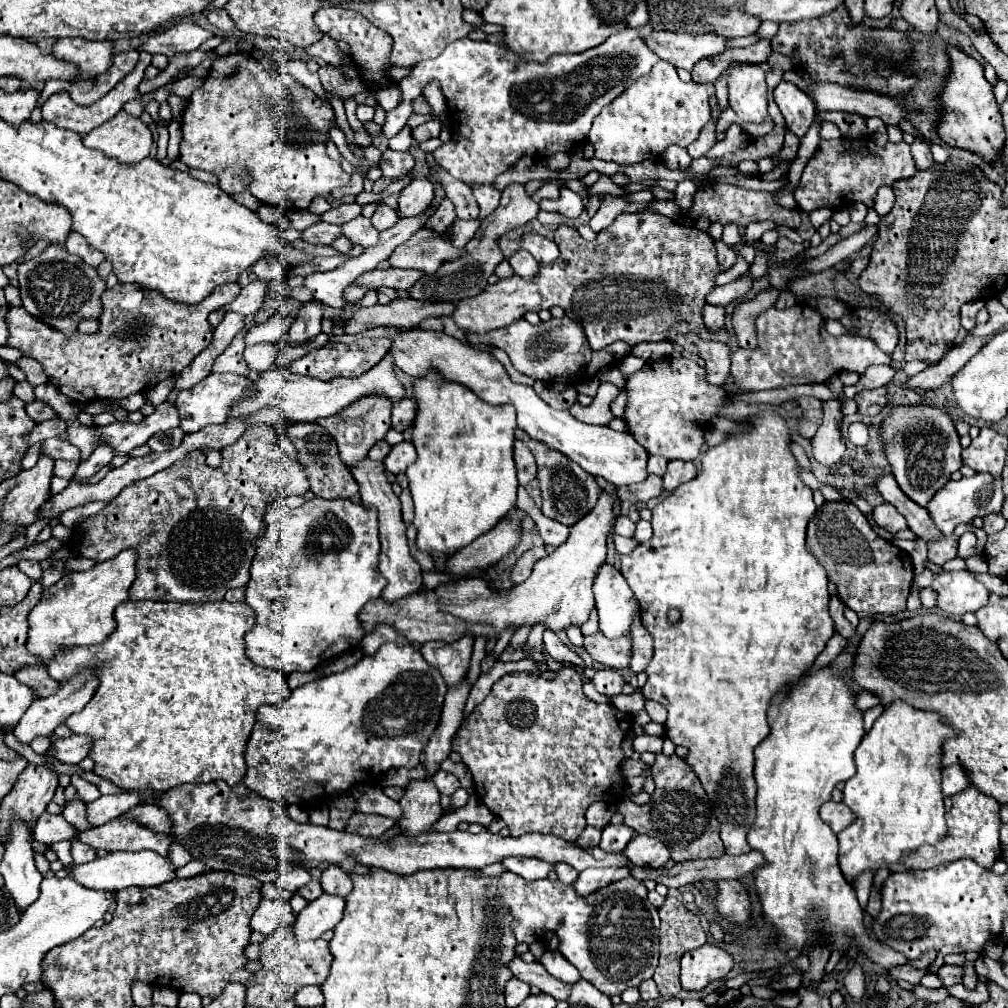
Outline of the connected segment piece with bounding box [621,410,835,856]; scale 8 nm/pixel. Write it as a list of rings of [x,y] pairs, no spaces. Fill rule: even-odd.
[[[763,410],[759,414],[747,416],[743,422],[749,424],[751,428],[727,432],[725,440],[719,446],[707,448],[707,452],[701,458],[699,474],[691,482],[675,488],[667,498],[663,498],[661,504],[657,504],[651,510],[653,512],[651,540],[637,544],[637,548],[631,554],[621,556],[621,574],[627,580],[627,584],[631,586],[631,590],[635,590],[635,596],[641,604],[641,622],[655,640],[655,654],[653,654],[649,666],[645,668],[645,674],[649,676],[649,680],[641,692],[645,694],[647,700],[657,700],[667,708],[667,712],[669,712],[667,722],[665,722],[667,736],[673,740],[673,744],[685,746],[689,750],[689,756],[685,760],[693,766],[695,774],[699,776],[699,780],[713,804],[715,816],[719,818],[721,840],[725,844],[725,852],[733,854],[733,856],[745,854],[751,850],[745,840],[745,834],[747,834],[751,822],[755,820],[757,786],[755,786],[755,778],[753,778],[753,764],[755,764],[753,750],[769,734],[767,710],[771,706],[771,700],[783,688],[787,688],[787,684],[797,682],[813,666],[815,658],[821,654],[827,640],[835,634],[835,622],[829,616],[827,572],[817,562],[817,558],[813,558],[805,548],[805,532],[807,532],[809,520],[815,514],[815,502],[813,502],[813,490],[807,484],[803,484],[803,480],[799,478],[799,464],[791,452],[791,444],[793,444],[791,430],[789,430],[785,418],[781,414],[777,414],[775,410]],[[669,610],[679,610],[681,622],[675,622],[675,624],[665,622],[665,616]]]

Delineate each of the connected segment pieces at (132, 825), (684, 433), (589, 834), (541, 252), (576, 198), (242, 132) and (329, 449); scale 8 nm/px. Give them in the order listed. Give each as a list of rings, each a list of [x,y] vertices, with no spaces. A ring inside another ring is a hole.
[[[111,820],[89,832],[79,832],[77,840],[97,850],[105,848],[109,852],[153,850],[163,858],[169,858],[169,846],[171,846],[171,838],[167,834],[157,834],[133,820]]]
[[[663,358],[649,362],[627,380],[629,400],[625,422],[635,440],[653,456],[667,460],[695,460],[703,448],[703,432],[709,418],[719,414],[725,392],[703,382],[703,366],[689,358]]]
[[[587,826],[587,828],[579,834],[579,838],[577,838],[575,842],[577,842],[577,846],[591,848],[591,846],[599,846],[599,838],[601,838],[601,830]]]
[[[525,232],[521,236],[519,246],[523,250],[527,250],[539,264],[553,264],[559,256],[559,248],[553,240],[547,240],[545,236],[537,234],[537,232]]]
[[[563,188],[563,190],[561,190],[561,198],[559,198],[559,200],[543,198],[543,200],[539,202],[539,206],[541,206],[541,210],[561,212],[561,214],[565,214],[567,218],[577,218],[585,208],[582,198],[569,188]]]
[[[229,54],[213,64],[209,78],[191,94],[189,106],[183,110],[183,140],[179,160],[189,168],[215,172],[219,178],[219,188],[225,194],[249,190],[259,202],[273,204],[283,210],[305,210],[315,196],[323,196],[333,208],[337,208],[341,204],[355,202],[355,196],[345,190],[351,176],[325,152],[325,140],[329,138],[327,132],[333,124],[333,108],[303,84],[295,82],[289,74],[269,68],[267,62],[255,60],[251,54]],[[245,174],[251,176],[249,186],[243,182]]]
[[[317,422],[291,424],[289,426],[289,440],[293,442],[293,446],[301,454],[299,462],[309,470],[311,492],[315,496],[325,498],[325,500],[335,500],[335,498],[351,498],[353,494],[357,494],[359,486],[357,486],[351,470],[341,462],[339,450],[335,446],[335,438],[331,438],[331,434],[323,426],[319,426]]]

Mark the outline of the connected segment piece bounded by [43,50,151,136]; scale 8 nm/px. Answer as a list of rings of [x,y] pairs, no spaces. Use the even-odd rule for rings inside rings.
[[[139,50],[139,54],[141,54],[141,58],[139,58],[139,66],[135,66],[135,70],[133,70],[127,78],[123,78],[123,82],[119,82],[119,86],[115,86],[115,90],[111,90],[109,94],[105,94],[99,102],[95,102],[95,104],[91,104],[91,106],[79,106],[79,104],[75,104],[75,102],[69,98],[67,92],[51,94],[51,96],[47,98],[47,102],[43,104],[43,120],[53,122],[53,124],[59,126],[59,128],[67,128],[67,130],[79,132],[81,136],[85,136],[85,134],[91,132],[93,128],[101,126],[105,120],[109,120],[111,116],[115,116],[115,114],[123,108],[125,102],[129,102],[129,100],[133,100],[133,98],[139,96],[137,86],[139,86],[139,82],[143,80],[143,72],[145,72],[145,68],[147,68],[149,62],[151,62],[151,54],[149,54],[149,52]]]

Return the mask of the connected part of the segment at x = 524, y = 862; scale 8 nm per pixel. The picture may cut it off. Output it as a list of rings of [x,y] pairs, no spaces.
[[[509,856],[509,858],[499,860],[499,864],[505,870],[509,870],[513,874],[519,874],[525,880],[547,878],[547,874],[551,870],[551,864],[547,864],[543,860],[537,860],[537,858],[515,858],[515,856]]]

